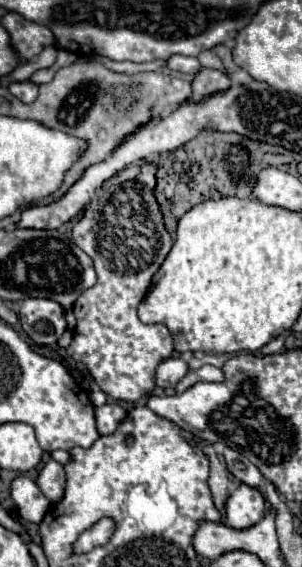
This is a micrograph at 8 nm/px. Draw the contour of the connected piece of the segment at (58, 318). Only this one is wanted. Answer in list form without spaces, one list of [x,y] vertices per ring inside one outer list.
[[[26,299],[20,307],[22,331],[36,345],[52,345],[66,331],[64,309],[52,299]]]

